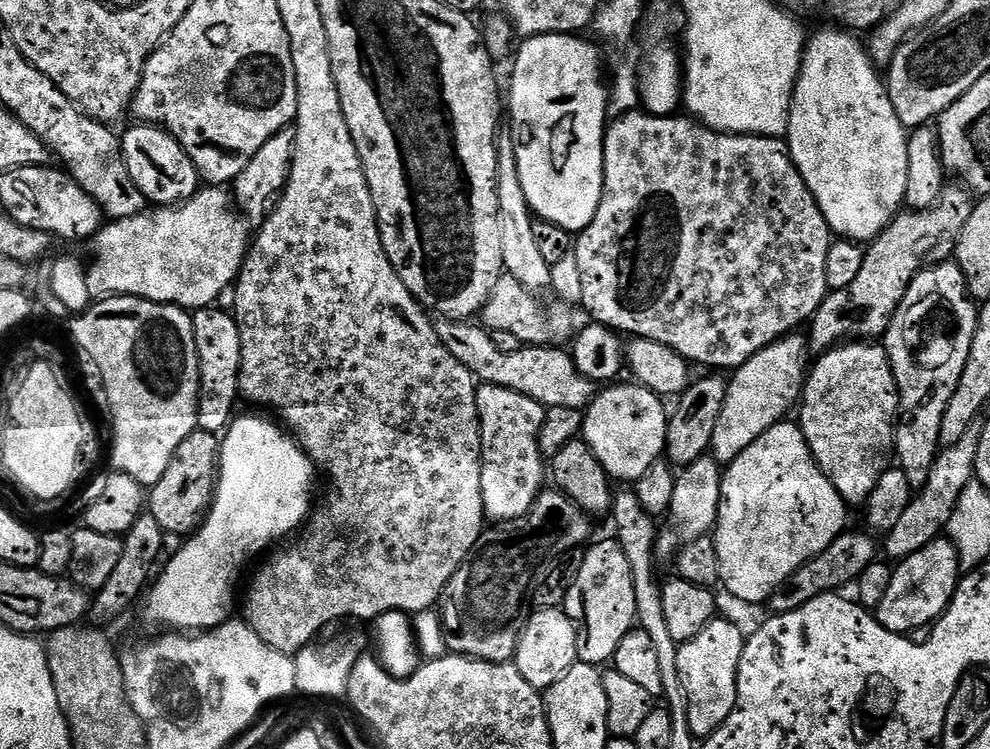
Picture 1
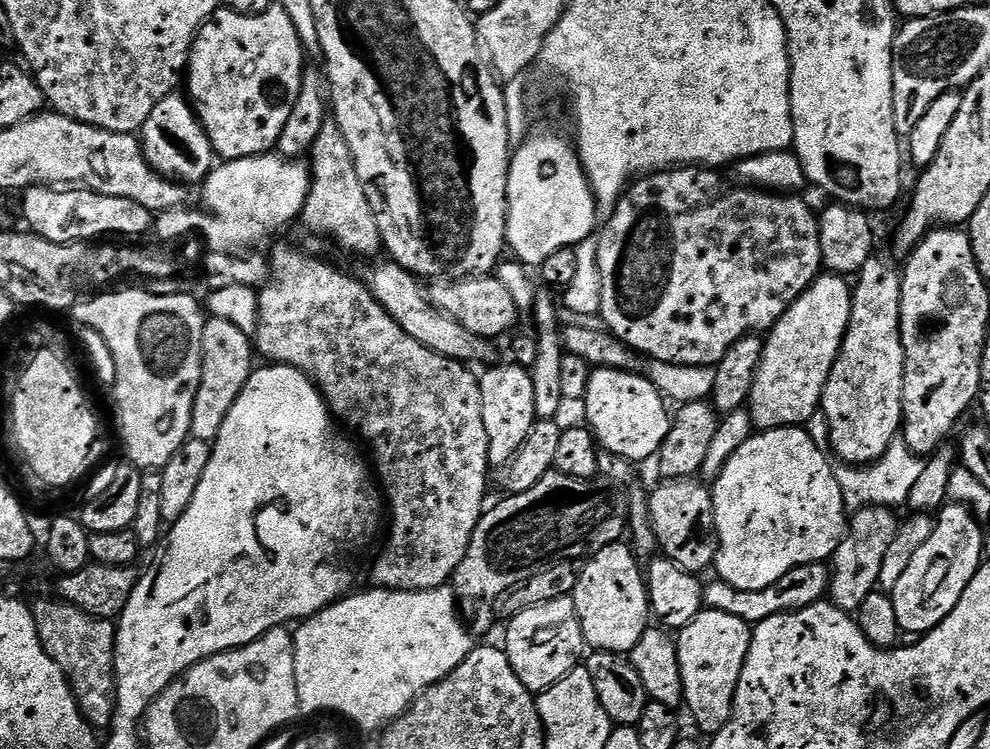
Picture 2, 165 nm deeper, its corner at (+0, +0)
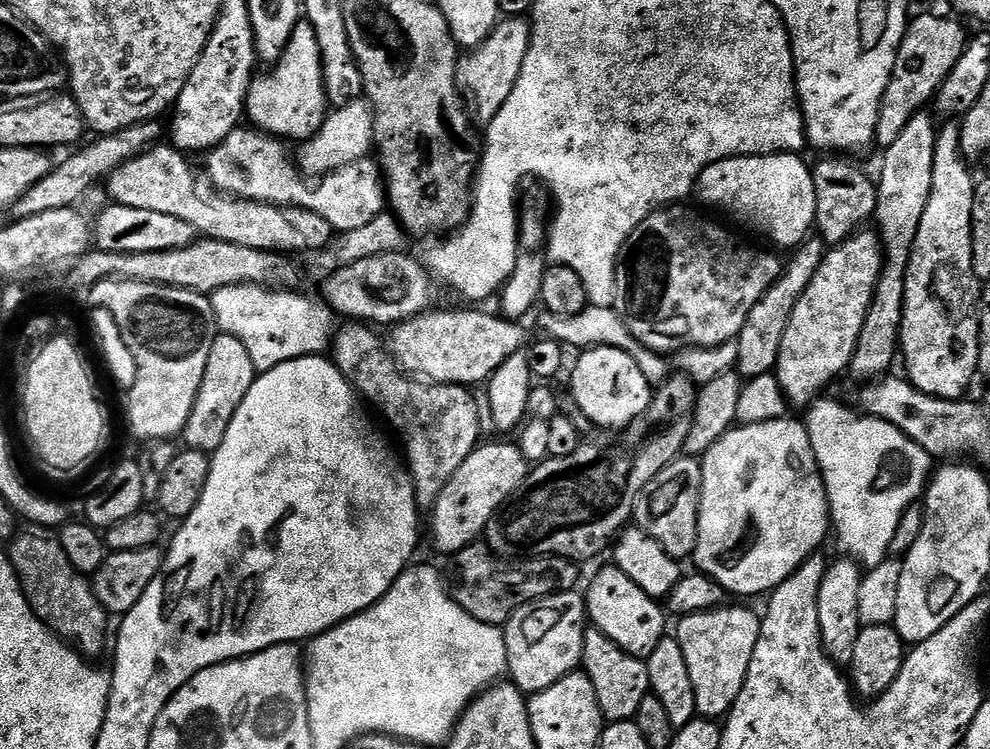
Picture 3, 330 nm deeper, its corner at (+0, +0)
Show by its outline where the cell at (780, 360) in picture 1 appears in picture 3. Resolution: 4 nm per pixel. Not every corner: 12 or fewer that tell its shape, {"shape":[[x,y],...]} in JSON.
{"shape":[[875,231],[825,251],[774,375],[807,409],[851,365],[884,268]]}

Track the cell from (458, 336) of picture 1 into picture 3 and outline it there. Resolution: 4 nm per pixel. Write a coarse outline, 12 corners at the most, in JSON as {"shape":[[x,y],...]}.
{"shape":[[153,146],[106,178],[108,200],[263,252],[327,249],[308,208],[238,200]]}

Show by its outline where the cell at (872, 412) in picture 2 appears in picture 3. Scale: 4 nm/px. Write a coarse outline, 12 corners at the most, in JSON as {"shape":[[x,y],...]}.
{"shape":[[921,110],[883,149],[875,227],[884,268],[850,372],[897,359],[906,270],[934,182]]}

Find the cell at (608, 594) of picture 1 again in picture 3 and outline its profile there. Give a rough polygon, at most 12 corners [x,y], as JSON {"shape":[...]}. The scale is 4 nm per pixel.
{"shape":[[615,566],[586,591],[586,616],[626,654],[647,658],[666,612]]}

